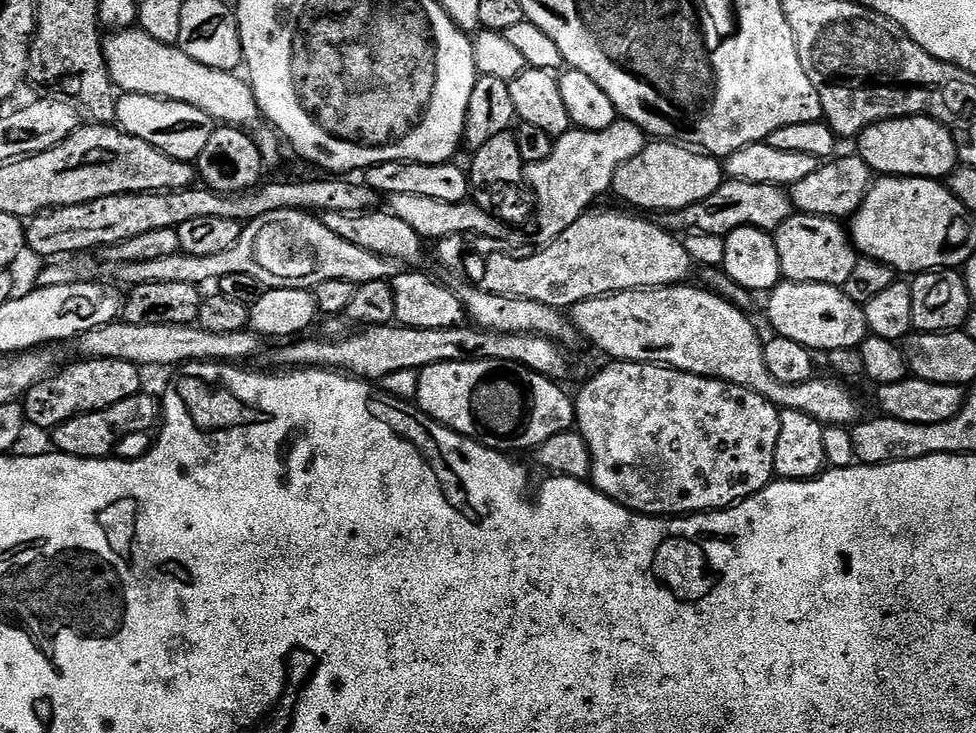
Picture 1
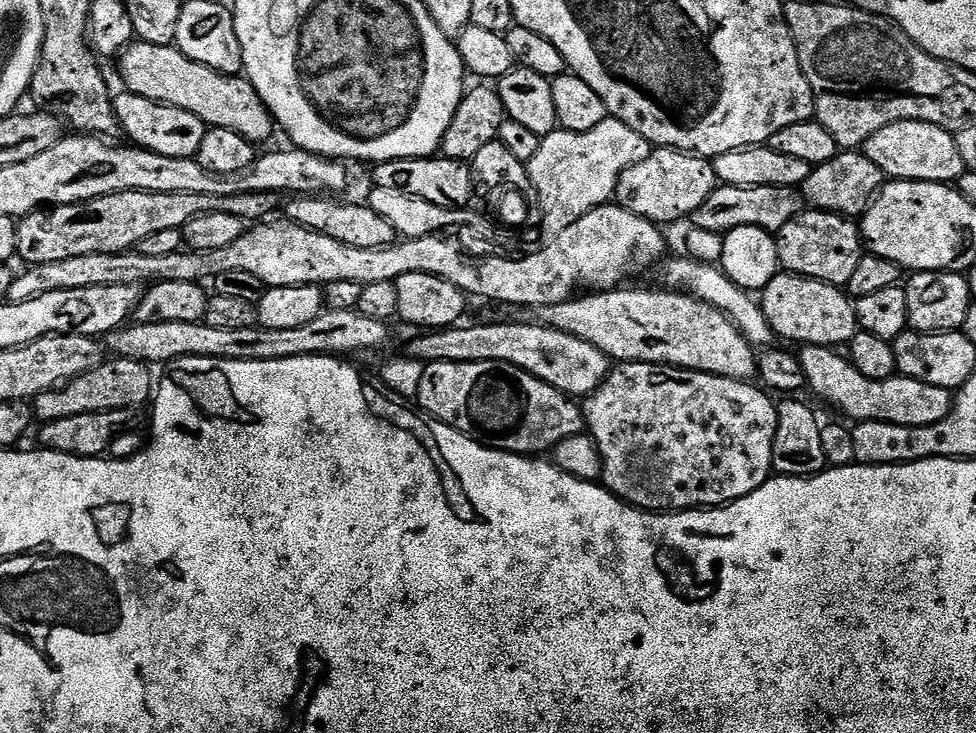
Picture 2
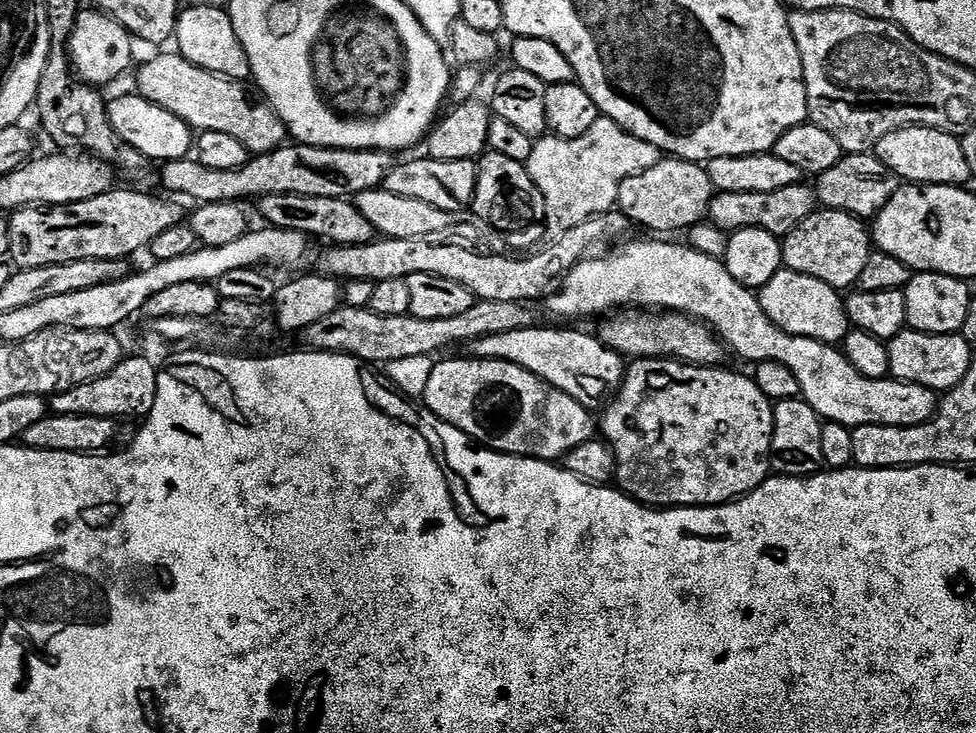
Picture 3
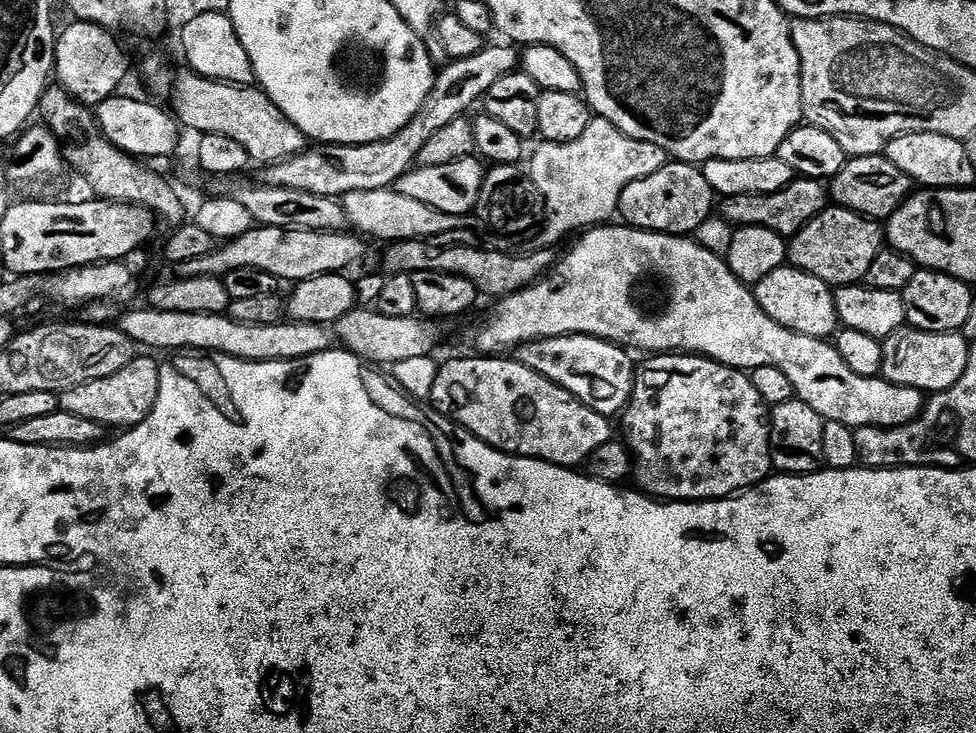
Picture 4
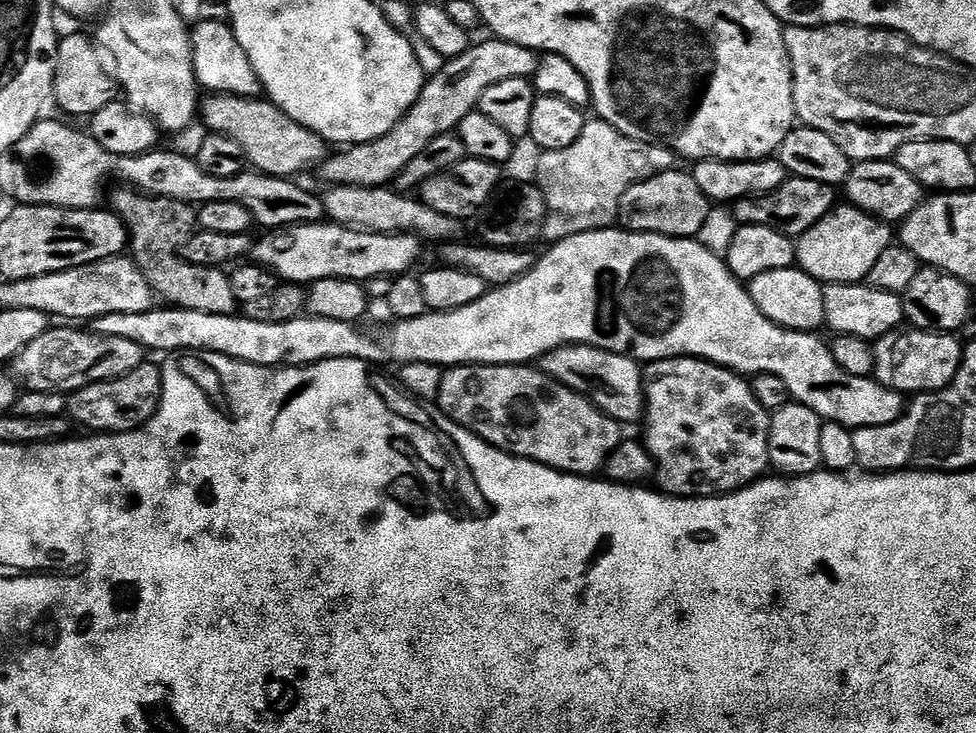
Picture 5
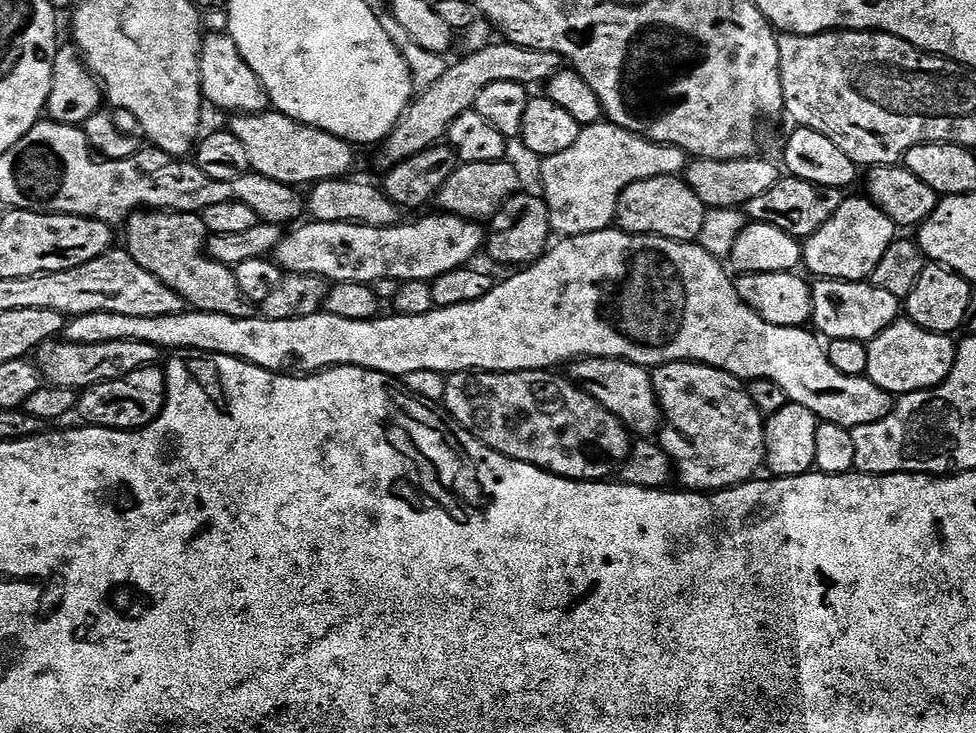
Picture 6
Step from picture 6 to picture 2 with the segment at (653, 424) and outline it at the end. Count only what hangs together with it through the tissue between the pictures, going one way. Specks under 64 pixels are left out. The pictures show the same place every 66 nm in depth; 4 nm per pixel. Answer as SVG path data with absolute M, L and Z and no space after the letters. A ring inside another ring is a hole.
M468 324L424 334L409 346L407 355L424 364L434 362L498 362L518 366L542 382L557 388L569 398L587 398L604 385L610 373L610 361L602 350L537 324Z

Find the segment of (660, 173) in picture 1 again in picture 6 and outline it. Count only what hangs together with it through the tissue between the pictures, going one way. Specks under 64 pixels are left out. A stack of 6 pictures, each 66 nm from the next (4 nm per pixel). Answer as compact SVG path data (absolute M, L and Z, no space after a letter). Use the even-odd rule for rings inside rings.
M659 176L658 178L646 178L642 182L634 182L626 186L626 190L622 190L618 198L615 223L619 231L630 232L634 236L661 236L667 240L696 242L702 234L702 218L705 211L702 198L698 198L698 194L690 190L687 179L680 176Z

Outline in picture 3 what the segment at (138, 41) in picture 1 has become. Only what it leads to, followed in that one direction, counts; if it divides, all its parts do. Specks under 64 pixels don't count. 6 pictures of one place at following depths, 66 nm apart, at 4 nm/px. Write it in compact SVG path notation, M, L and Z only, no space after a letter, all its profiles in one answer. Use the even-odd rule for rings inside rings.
M172 52L146 61L140 73L138 68L135 73L138 95L154 102L154 106L162 106L162 110L170 110L170 114L178 114L178 118L182 118L182 122L189 124L197 133L217 132L238 138L250 154L273 152L275 148L284 147L286 129L282 118L267 100L258 98L251 87L248 89L245 81L231 80L210 70L202 70L186 57Z

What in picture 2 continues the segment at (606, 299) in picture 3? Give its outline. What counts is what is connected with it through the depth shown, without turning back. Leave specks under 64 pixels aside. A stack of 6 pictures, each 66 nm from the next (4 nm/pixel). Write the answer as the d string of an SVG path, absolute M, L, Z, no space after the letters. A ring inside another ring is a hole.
M687 258L679 259L672 261L669 259L663 265L663 268L665 267L663 284L665 289L687 294L696 300L709 304L719 312L724 312L729 320L736 325L737 330L743 334L747 343L753 346L768 346L773 343L774 333L770 322L764 317L764 311L760 308L759 303L749 293L738 287L719 267L711 264L700 264L696 260ZM804 346L799 349L798 355L808 379L807 387L813 388L826 403L833 404L838 411L845 412L849 421L873 420L894 426L917 428L934 426L942 422L946 414L950 414L954 396L949 389L930 386L926 382L918 382L914 378L899 374L888 380L871 380L866 378L866 374L858 374L851 360L841 353L840 357L836 352L839 351L828 346Z

